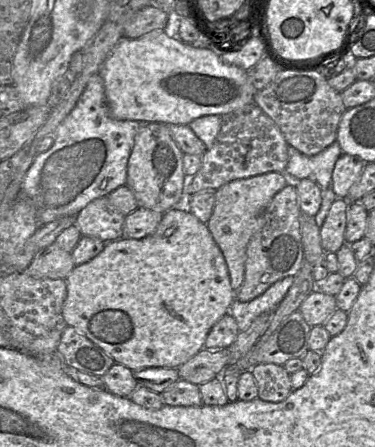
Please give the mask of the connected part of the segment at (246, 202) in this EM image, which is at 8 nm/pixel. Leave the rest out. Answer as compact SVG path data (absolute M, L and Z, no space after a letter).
M268 172L249 178L233 180L215 191L214 209L206 225L223 253L229 271L230 284L234 291L237 291L243 284L247 245L252 236L263 227L266 207L273 197L290 182L293 181L290 181L284 173Z

